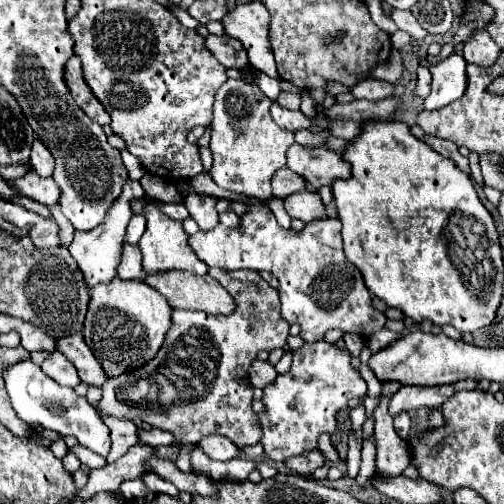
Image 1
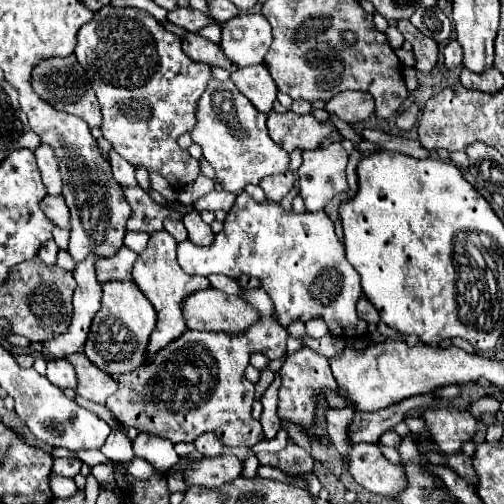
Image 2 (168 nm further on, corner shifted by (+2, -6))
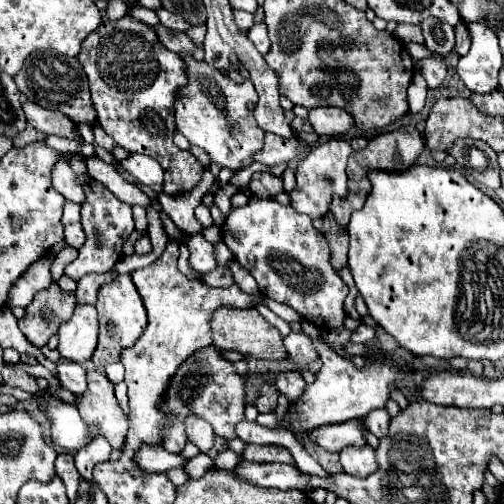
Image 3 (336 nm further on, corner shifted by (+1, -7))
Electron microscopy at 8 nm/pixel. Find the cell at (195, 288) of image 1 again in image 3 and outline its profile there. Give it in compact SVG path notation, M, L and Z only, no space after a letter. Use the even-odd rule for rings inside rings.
M220 305L214 309L212 319L212 343L226 351L238 351L244 355L260 357L260 359L282 359L286 355L286 349L282 347L282 337L276 327L272 327L256 309L236 309L228 305Z

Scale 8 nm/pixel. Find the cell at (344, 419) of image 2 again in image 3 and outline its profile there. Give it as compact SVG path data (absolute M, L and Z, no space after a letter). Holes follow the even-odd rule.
M286 371L286 373L278 375L276 387L280 389L280 393L284 393L288 397L290 403L294 403L298 397L304 395L306 381L304 381L304 377L298 371Z

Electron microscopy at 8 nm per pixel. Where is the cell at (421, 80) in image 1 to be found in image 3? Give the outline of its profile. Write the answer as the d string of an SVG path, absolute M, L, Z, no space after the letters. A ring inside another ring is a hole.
M404 125L400 129L396 129L394 133L380 133L376 137L372 137L366 145L366 149L362 151L354 151L348 159L348 167L346 167L346 173L348 173L348 195L342 199L342 201L332 201L330 205L330 211L334 213L336 221L346 227L348 225L348 219L350 219L350 213L356 211L356 209L362 209L364 205L364 199L368 197L370 193L370 181L368 181L368 171L370 169L382 169L382 171L404 171L408 169L410 165L414 165L416 157L420 155L424 143L422 143L422 137L420 133L416 131L414 125Z

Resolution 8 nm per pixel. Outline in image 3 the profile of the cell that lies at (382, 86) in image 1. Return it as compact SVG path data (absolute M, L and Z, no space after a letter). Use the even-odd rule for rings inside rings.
M318 107L312 109L308 115L312 127L320 135L334 135L334 133L348 133L354 127L354 117L340 107Z

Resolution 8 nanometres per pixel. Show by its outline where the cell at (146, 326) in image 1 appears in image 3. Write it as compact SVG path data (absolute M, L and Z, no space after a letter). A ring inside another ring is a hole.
M118 275L112 283L102 285L98 291L96 309L98 309L98 317L100 317L100 337L98 337L98 347L92 355L92 361L102 367L110 365L110 363L120 363L122 349L132 347L148 325L146 307L142 303L130 275Z

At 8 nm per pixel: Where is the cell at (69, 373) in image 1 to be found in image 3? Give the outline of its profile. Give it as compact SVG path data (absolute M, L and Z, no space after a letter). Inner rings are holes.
M60 361L56 363L56 371L58 371L58 379L60 385L68 391L72 391L74 395L82 395L82 391L86 389L84 385L84 367L74 363L74 361Z

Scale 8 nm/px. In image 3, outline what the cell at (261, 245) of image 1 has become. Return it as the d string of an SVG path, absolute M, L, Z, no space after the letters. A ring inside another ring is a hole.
M252 195L244 207L230 211L230 215L226 217L226 223L222 225L222 237L226 241L226 247L236 257L236 261L254 275L260 293L264 293L266 297L278 303L290 305L304 319L308 319L310 323L318 327L324 327L324 329L344 327L344 319L346 319L344 299L348 295L348 287L340 279L336 269L330 265L330 245L326 237L314 227L308 215L296 213L292 207L280 205L276 199L258 199Z

